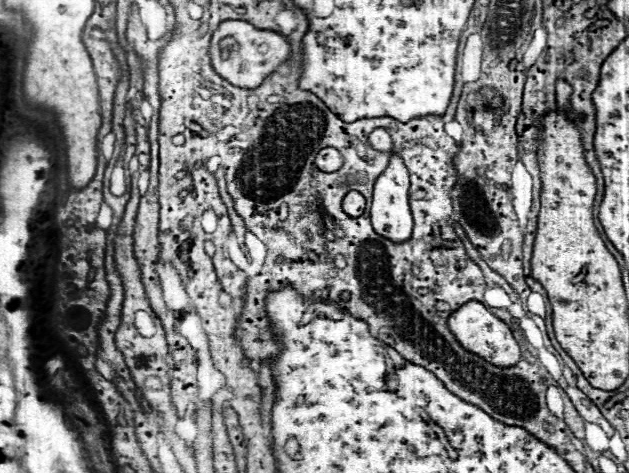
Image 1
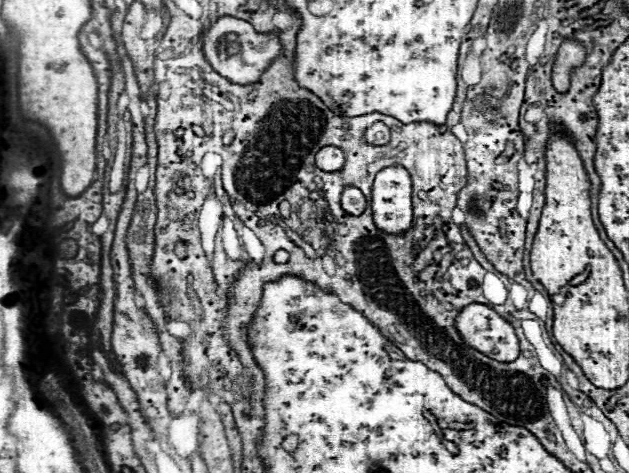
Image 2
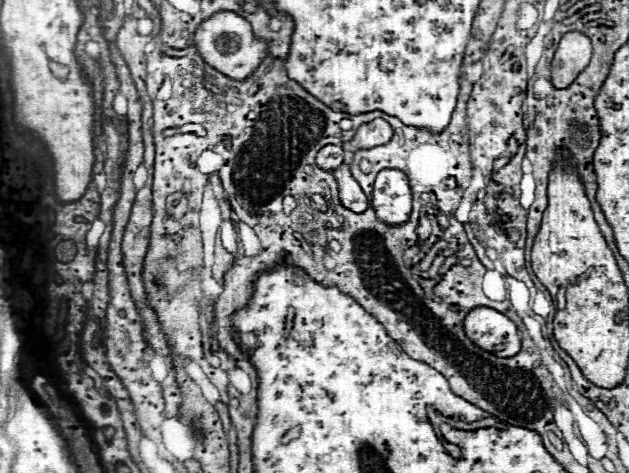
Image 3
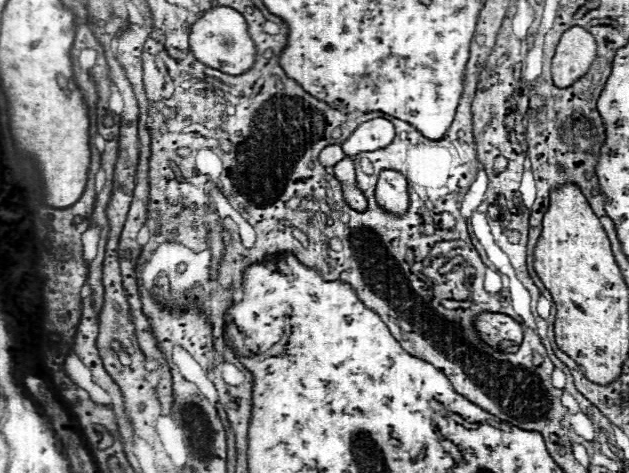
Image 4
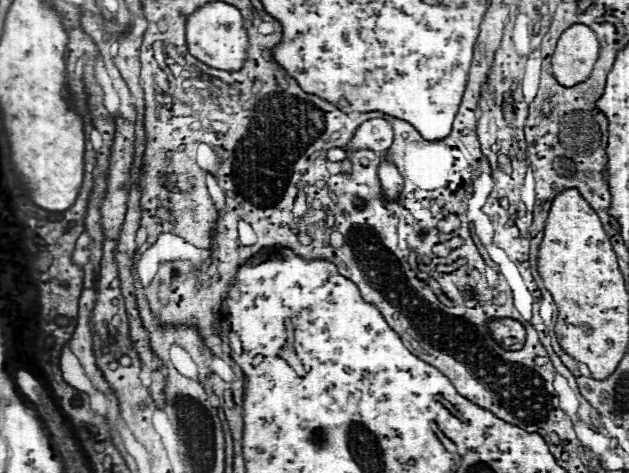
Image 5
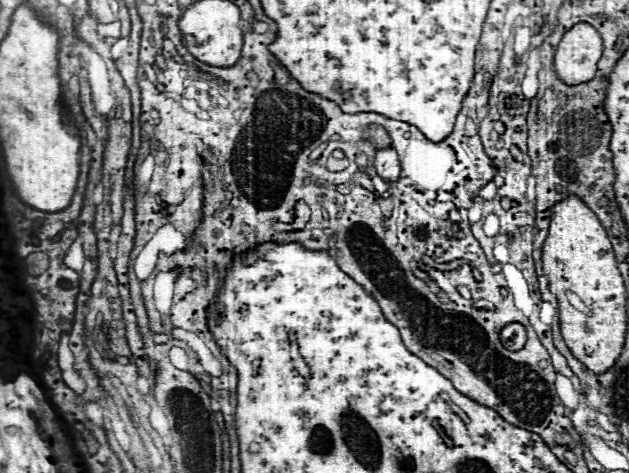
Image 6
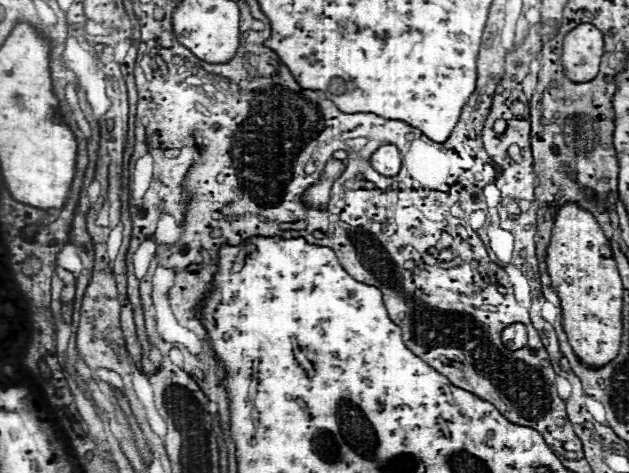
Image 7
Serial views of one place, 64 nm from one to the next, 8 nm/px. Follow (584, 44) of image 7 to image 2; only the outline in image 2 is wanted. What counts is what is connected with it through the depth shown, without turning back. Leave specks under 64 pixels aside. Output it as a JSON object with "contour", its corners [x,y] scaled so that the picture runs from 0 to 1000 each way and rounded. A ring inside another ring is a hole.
{"contour":[[[906,80],[893,89],[887,118],[881,127],[881,148],[878,148],[878,173],[887,195],[903,190],[909,148],[925,137],[930,121],[932,106],[922,89]]]}

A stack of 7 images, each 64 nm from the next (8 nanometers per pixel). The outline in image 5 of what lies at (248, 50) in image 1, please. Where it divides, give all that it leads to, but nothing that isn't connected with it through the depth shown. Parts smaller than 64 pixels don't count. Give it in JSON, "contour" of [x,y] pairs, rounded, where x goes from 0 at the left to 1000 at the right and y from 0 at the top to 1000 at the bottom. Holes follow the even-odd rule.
{"contour":[[[331,4],[312,17],[296,42],[296,89],[299,106],[318,131],[347,148],[382,148],[391,127],[391,63],[385,55],[382,21],[356,4]]]}

